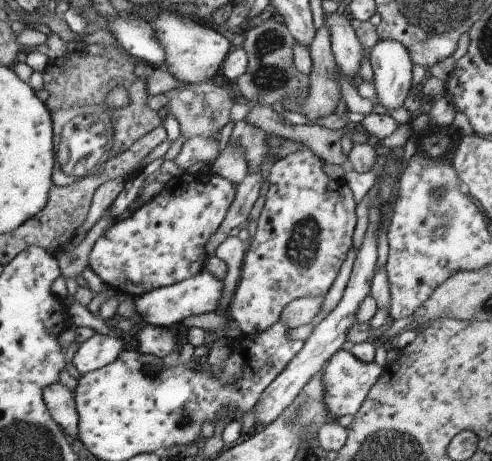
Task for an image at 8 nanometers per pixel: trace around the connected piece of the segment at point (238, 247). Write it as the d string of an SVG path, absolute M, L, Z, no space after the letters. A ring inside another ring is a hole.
M227 237L215 250L215 257L219 258L228 270L226 276L222 278L224 290L220 306L215 311L217 314L228 314L226 309L230 305L230 299L234 294L234 289L239 279L240 265L242 264L244 252L244 244L237 237Z

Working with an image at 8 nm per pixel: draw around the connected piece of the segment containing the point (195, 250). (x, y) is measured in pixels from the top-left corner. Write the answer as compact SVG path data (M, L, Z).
M185 172L181 177L170 179L162 186L161 192L151 200L137 207L125 220L117 221L93 244L87 266L105 286L119 295L131 298L173 285L195 275L205 264L203 245L217 230L231 202L236 185L210 172Z

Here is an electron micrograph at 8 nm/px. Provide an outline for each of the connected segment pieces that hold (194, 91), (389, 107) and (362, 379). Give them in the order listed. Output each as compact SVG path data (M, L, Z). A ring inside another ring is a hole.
M209 80L207 83L187 83L165 93L169 104L160 113L170 112L179 123L180 136L184 139L192 137L211 137L229 121L229 111L234 102L223 88Z
M378 40L368 52L368 60L373 70L379 114L399 110L412 86L408 53L397 42Z
M339 349L326 362L322 374L322 386L326 391L324 402L326 407L336 419L345 415L352 417L360 410L361 404L365 401L366 395L374 388L383 372L379 364L373 361L363 363L349 351Z

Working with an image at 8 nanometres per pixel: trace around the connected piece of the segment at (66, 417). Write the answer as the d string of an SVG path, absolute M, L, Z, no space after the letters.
M57 382L43 390L42 400L55 425L71 442L77 442L78 415L73 394Z

